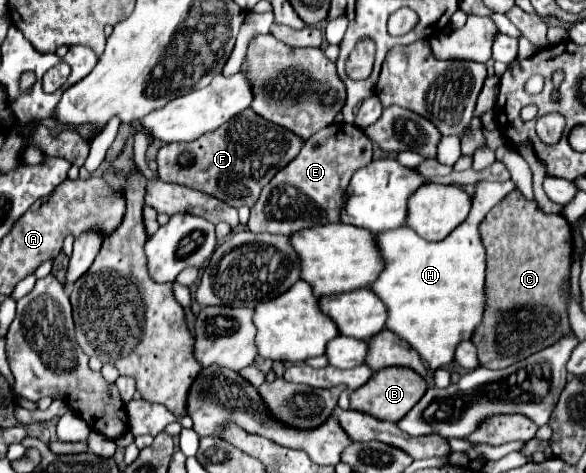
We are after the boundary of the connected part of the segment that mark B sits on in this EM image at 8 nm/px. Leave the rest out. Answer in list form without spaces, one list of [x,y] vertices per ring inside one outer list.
[[[387,366],[385,370],[377,370],[373,374],[373,378],[361,386],[361,390],[351,392],[351,408],[371,414],[379,420],[387,420],[387,422],[399,422],[425,394],[427,384],[425,378],[419,376],[415,370],[409,370],[405,366]]]

